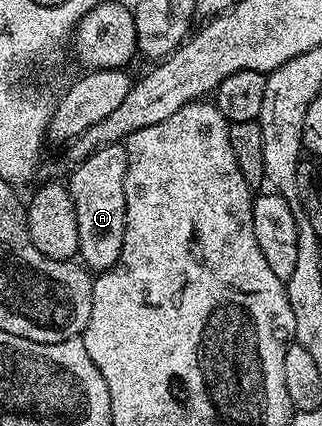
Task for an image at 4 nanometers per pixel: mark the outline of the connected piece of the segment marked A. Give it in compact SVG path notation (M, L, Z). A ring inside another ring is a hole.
M122 143L106 144L91 152L84 160L74 165L75 172L69 179L73 206L77 214L78 259L92 273L98 274L114 266L121 254L125 234L125 170L127 149Z

